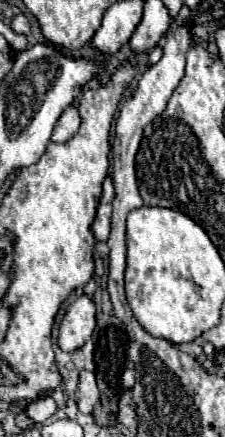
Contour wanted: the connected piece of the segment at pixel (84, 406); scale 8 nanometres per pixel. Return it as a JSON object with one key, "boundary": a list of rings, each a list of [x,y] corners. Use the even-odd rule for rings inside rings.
{"boundary":[[[88,370],[80,372],[80,382],[78,382],[76,396],[78,396],[78,410],[82,414],[92,414],[92,408],[94,408],[94,404],[100,398],[98,396],[98,388],[96,388],[94,372],[88,372]]]}

